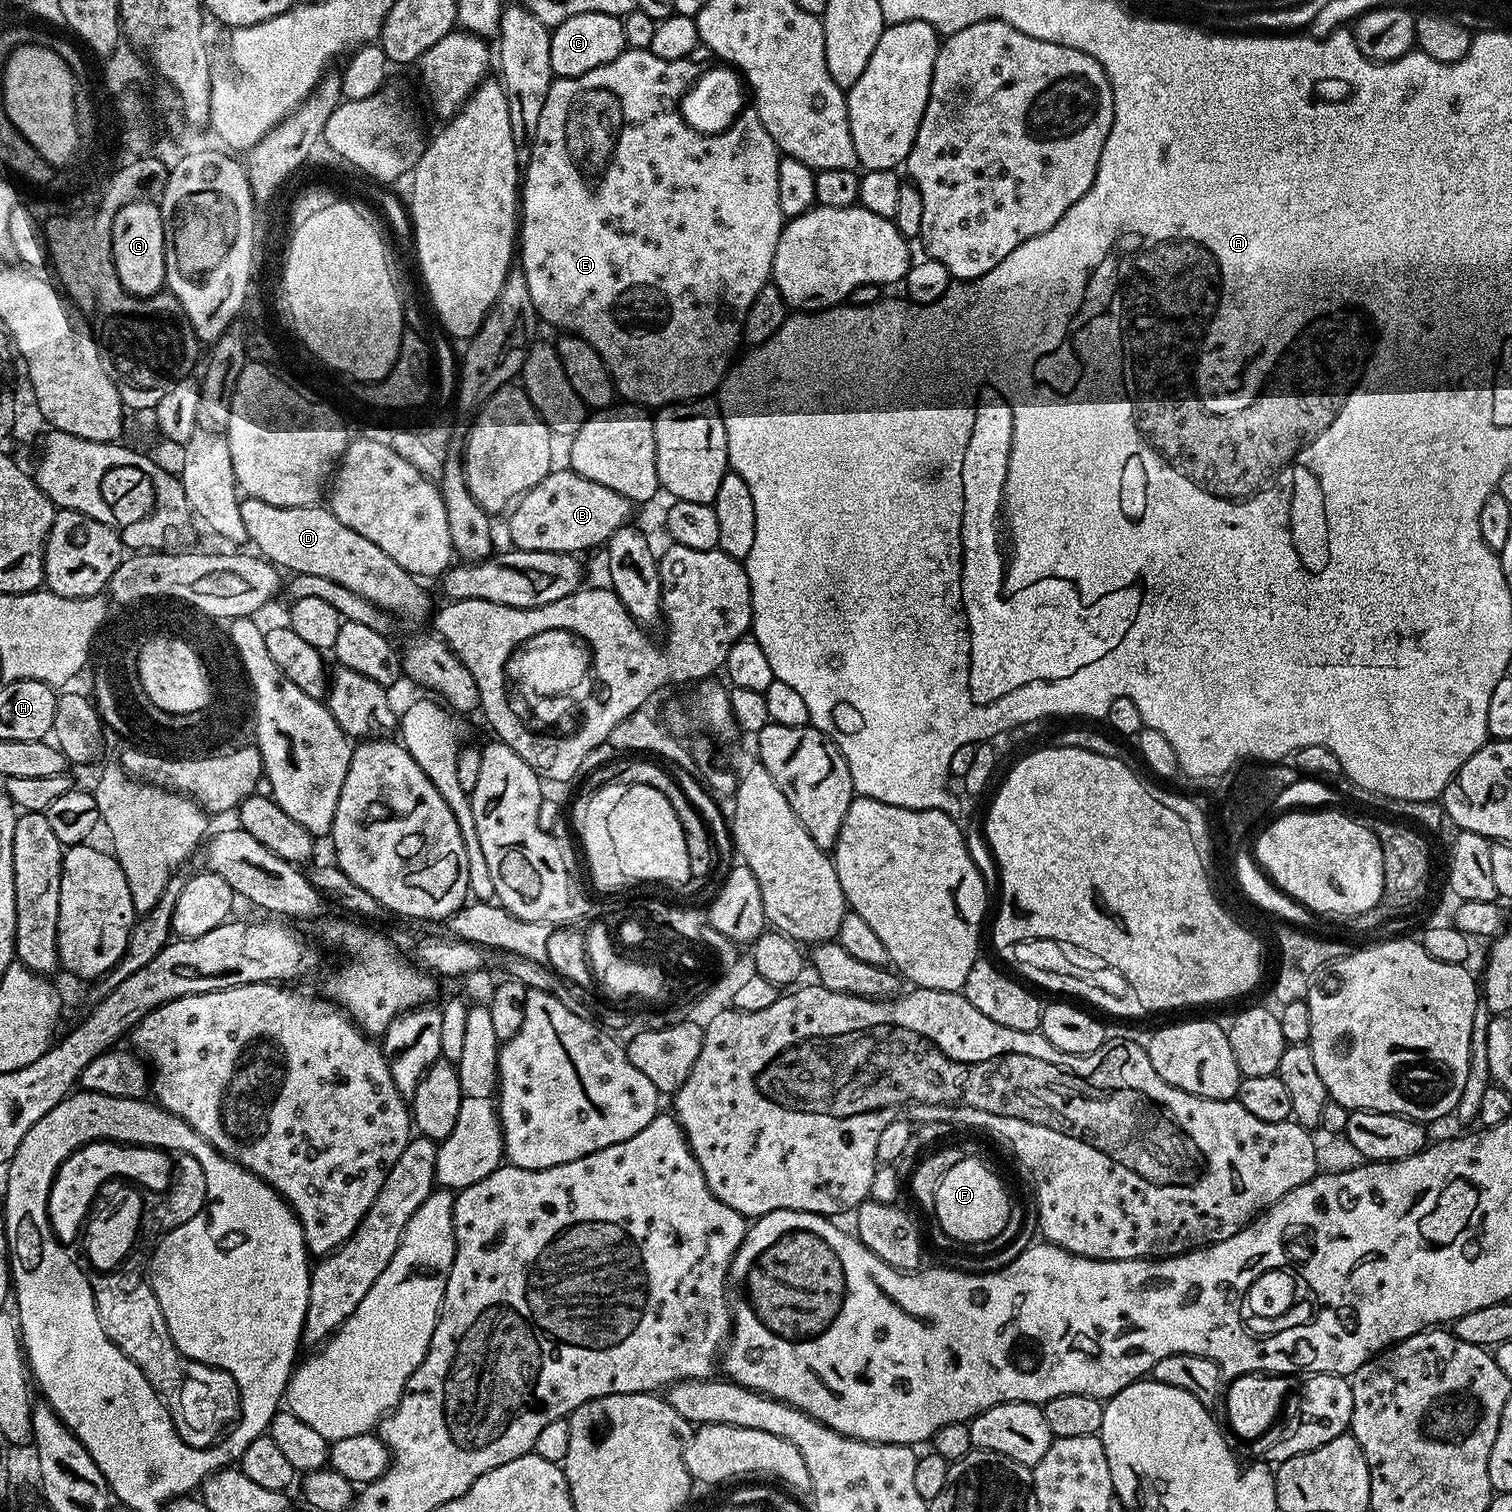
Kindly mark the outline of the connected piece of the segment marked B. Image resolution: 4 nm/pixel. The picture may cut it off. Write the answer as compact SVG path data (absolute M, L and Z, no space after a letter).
M553 470L548 473L538 486L525 492L519 500L515 501L514 507L507 513L508 536L512 539L511 547L522 552L571 552L581 554L591 548L607 545L614 530L625 527L632 516L634 505L622 494L610 490L606 486L598 486L598 482L590 482L582 478L576 472L565 470Z

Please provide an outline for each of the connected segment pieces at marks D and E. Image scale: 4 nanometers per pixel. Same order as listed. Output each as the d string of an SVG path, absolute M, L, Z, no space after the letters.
M253 496L240 500L240 510L246 534L255 551L276 565L277 569L289 568L292 574L318 574L354 590L362 598L374 602L389 614L405 612L416 616L428 608L428 596L419 579L411 576L390 554L378 550L370 538L350 530L343 522L338 522L334 514L321 506L294 506L275 508L270 502L262 502Z
M629 47L614 62L606 62L594 70L590 70L581 76L565 76L553 79L550 86L550 94L546 94L546 106L542 106L542 118L538 118L538 134L532 143L532 156L526 162L526 171L522 176L522 219L518 224L518 264L524 269L526 286L530 290L530 302L534 306L537 317L548 324L553 324L556 328L564 328L565 333L580 336L587 344L594 349L602 358L602 362L608 367L608 373L612 375L612 382L616 385L617 393L621 397L625 396L625 401L636 406L648 406L644 404L656 404L655 406L667 406L669 404L679 404L689 400L699 400L715 393L719 389L730 365L733 363L732 355L736 352L736 343L741 343L744 331L744 319L750 310L750 302L762 290L762 286L769 283L772 274L772 263L774 262L774 250L778 246L780 230L786 223L786 217L780 213L780 203L778 202L778 166L782 156L776 144L770 138L766 126L762 126L762 118L758 118L755 107L745 107L742 113L727 129L715 134L705 134L698 132L684 120L681 112L681 100L684 93L701 76L702 68L695 64L695 59L687 60L667 60L658 58L658 54L649 52L647 48Z

